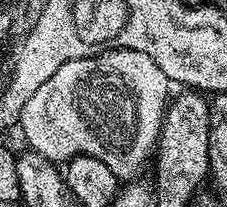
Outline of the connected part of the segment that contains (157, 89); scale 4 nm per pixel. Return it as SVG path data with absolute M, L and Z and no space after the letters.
M110 49L90 59L76 59L67 61L67 65L59 65L55 74L47 77L42 87L31 96L31 101L23 105L19 128L29 142L28 150L41 154L53 164L64 165L77 155L86 155L95 157L95 161L103 161L118 181L133 181L154 154L165 120L165 109L171 99L169 90L168 77L155 61L151 61L151 57L147 57L147 53Z

